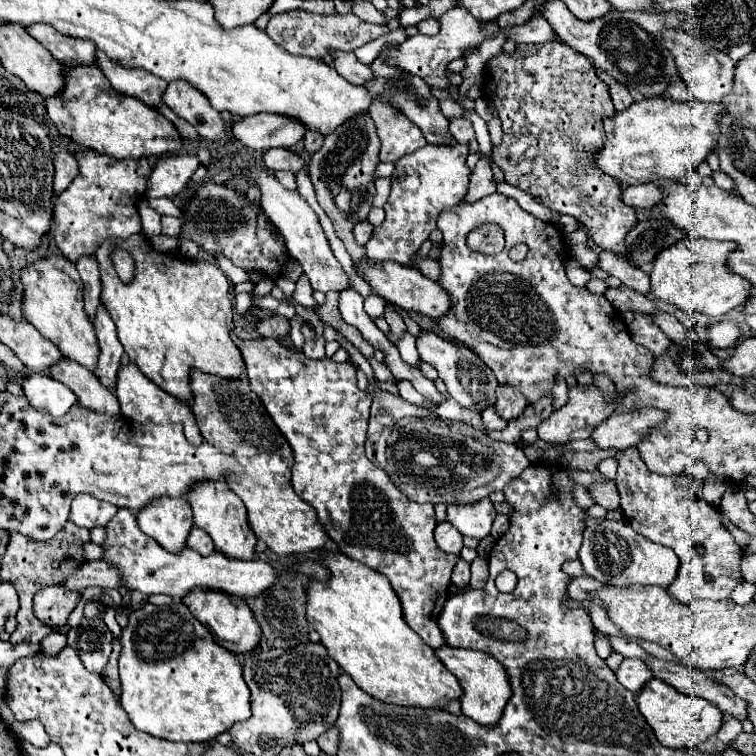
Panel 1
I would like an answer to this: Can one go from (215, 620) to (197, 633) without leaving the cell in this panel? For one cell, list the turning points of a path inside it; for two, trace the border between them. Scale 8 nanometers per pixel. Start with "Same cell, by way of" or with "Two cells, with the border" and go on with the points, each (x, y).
Two cells, with the border (183, 600), (192, 612), (192, 615), (195, 615), (196, 619), (199, 619), (200, 623), (203, 623), (204, 627), (211, 631), (216, 643), (236, 655)

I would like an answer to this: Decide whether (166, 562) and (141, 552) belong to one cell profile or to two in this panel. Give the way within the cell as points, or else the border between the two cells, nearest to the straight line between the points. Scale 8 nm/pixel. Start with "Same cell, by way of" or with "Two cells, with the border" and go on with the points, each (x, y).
Same cell, by way of (152, 560)

